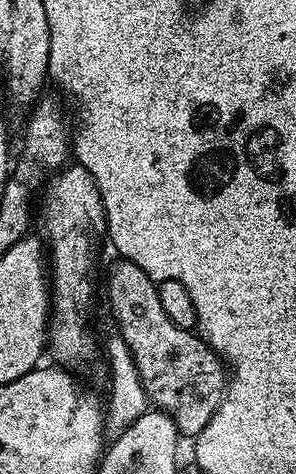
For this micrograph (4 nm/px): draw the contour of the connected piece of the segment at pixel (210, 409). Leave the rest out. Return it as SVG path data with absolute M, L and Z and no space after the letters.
M123 258L117 259L112 273L108 276L108 308L116 319L115 331L124 340L137 368L141 386L153 409L164 412L174 422L181 437L195 438L206 430L206 422L216 413L224 389L228 387L229 377L226 375L226 365L205 340L200 339L193 329L179 328L170 322L166 310L162 310L162 302L158 299L157 281L151 280L134 262Z

